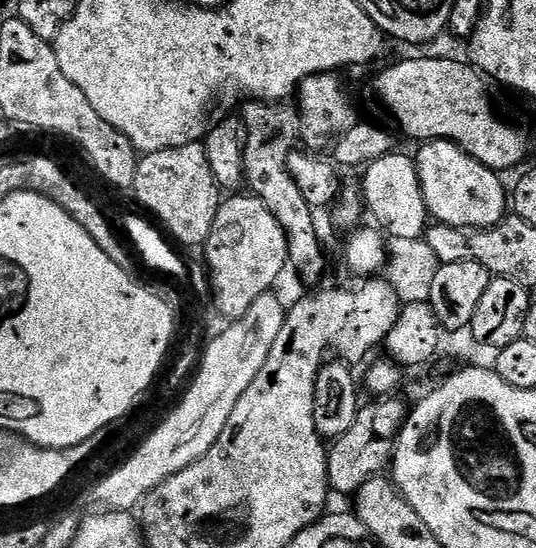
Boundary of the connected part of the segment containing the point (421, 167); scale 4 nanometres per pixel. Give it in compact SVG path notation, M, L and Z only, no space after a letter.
M429 140L419 145L420 153L415 153L414 159L416 161L416 173L420 179L420 185L422 186L422 194L424 195L424 201L428 207L429 217L436 224L445 224L451 228L493 228L495 224L501 224L504 221L504 217L509 215L510 212L510 196L506 191L506 184L504 184L501 177L494 170L490 170L486 166L482 166L482 162L478 162L465 148L460 148L459 145L455 144L452 140Z

